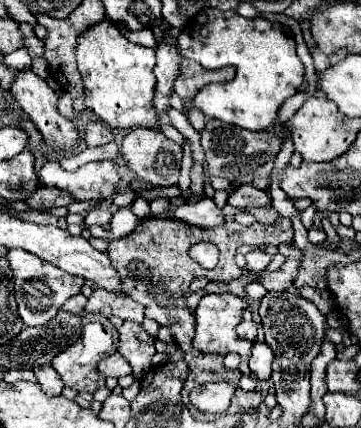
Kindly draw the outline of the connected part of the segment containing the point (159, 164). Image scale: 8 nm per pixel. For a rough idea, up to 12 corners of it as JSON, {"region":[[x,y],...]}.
{"region":[[134,127],[122,159],[152,187],[178,183],[182,147]]}

